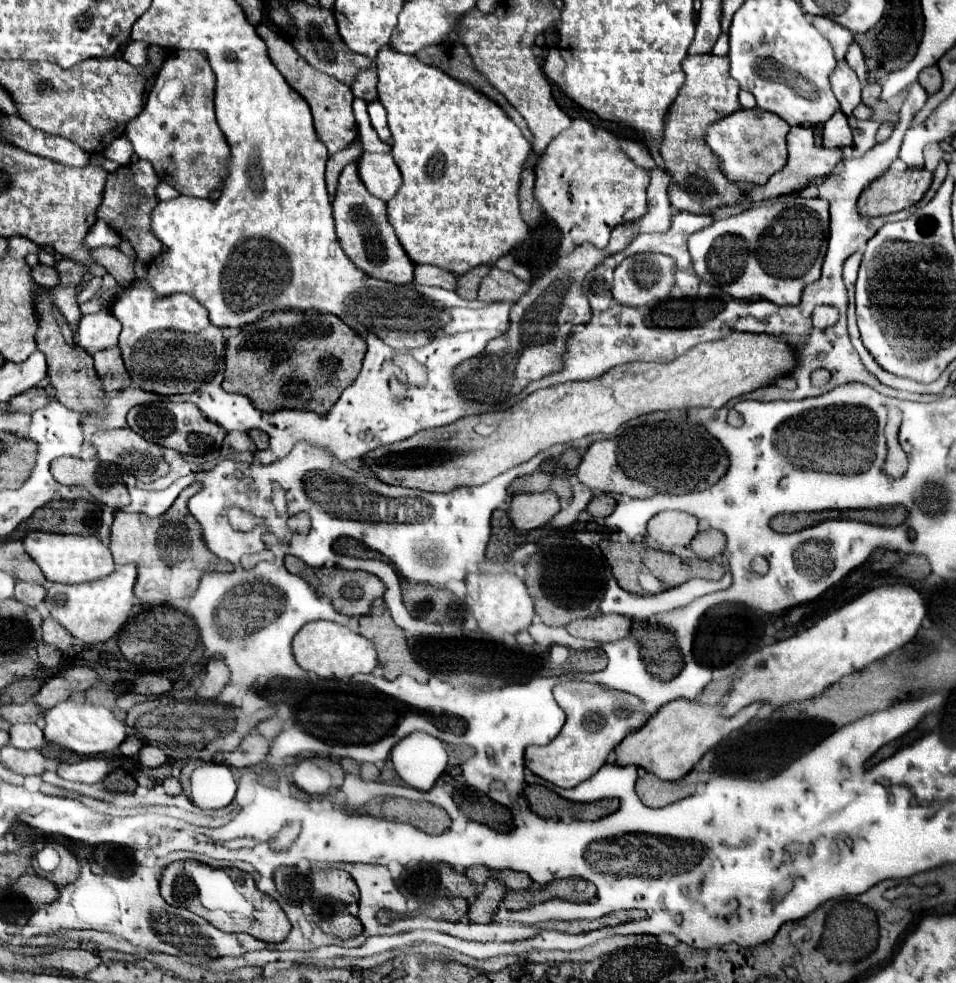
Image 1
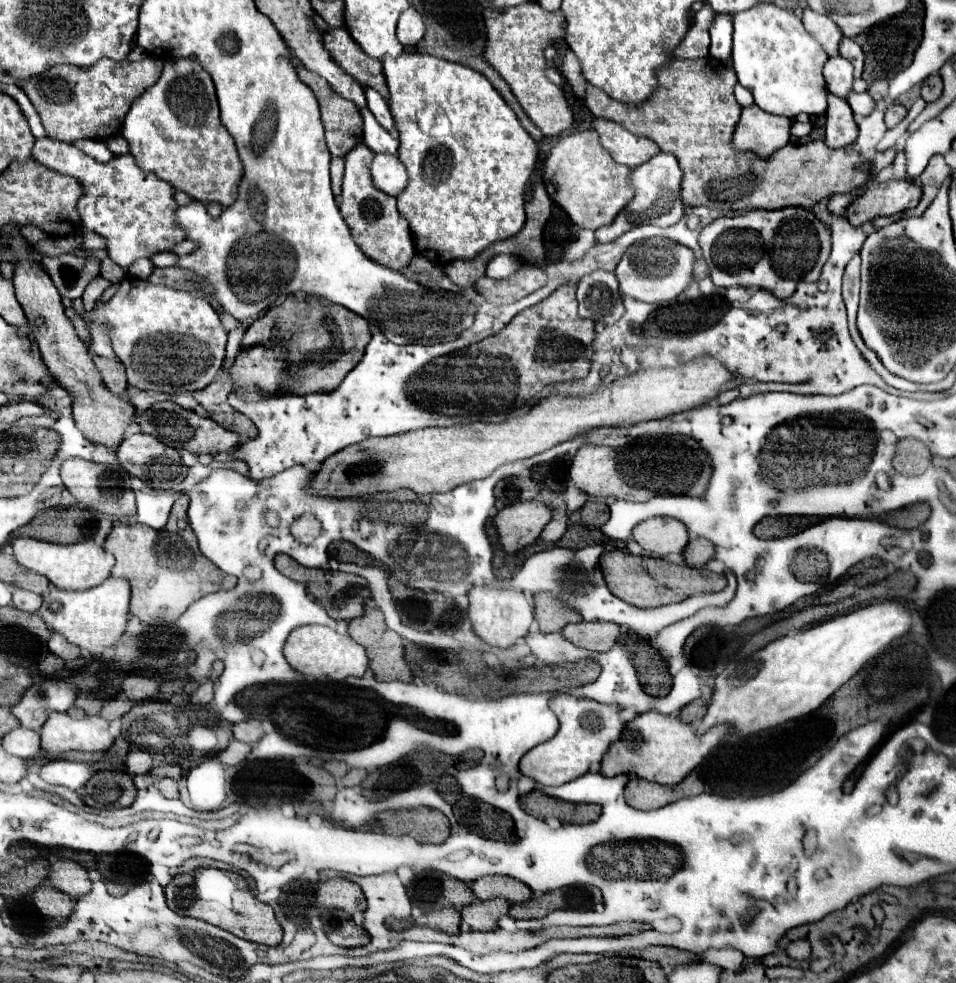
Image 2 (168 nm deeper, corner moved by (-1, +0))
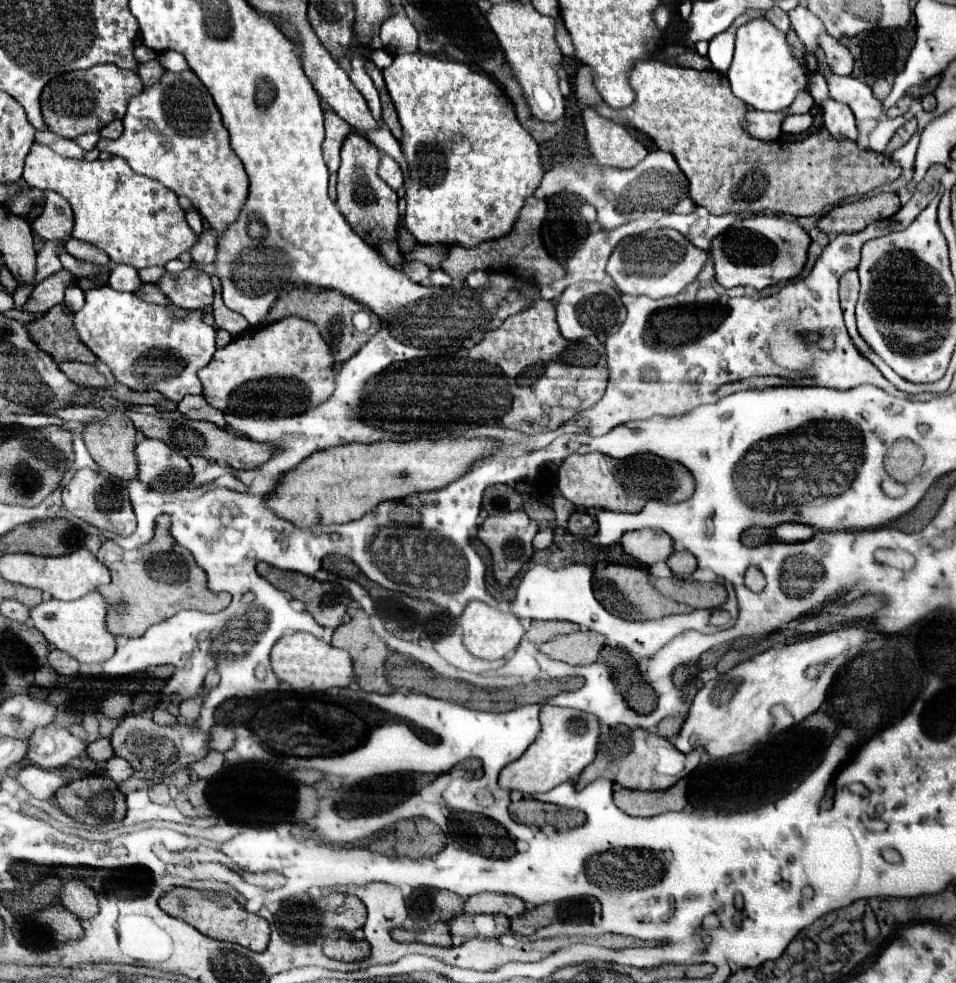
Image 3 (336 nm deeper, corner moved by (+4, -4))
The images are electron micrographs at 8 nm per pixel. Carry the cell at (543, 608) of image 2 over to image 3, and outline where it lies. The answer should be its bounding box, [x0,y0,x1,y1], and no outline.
[527,622,579,644]

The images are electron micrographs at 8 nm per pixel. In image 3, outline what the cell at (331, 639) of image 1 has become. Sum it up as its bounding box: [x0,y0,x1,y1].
[271,632,355,692]

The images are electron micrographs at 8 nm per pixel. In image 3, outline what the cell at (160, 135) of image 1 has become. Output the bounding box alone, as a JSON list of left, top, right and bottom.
[95,70,249,234]

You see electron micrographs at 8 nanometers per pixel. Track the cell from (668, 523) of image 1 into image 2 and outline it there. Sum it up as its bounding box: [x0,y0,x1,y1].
[632,516,688,556]

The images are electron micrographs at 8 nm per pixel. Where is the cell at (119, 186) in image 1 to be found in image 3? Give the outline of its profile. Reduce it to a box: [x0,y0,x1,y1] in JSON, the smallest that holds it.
[23,142,199,270]

